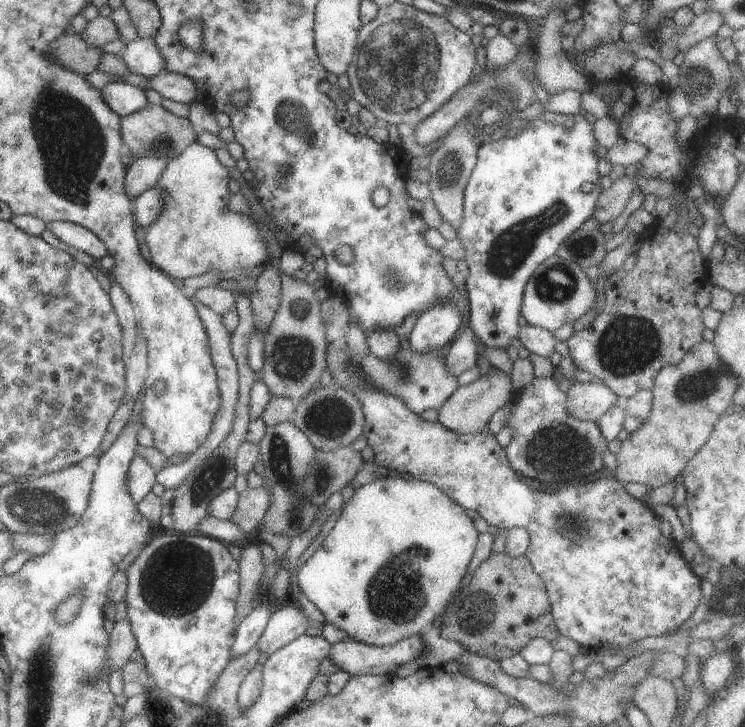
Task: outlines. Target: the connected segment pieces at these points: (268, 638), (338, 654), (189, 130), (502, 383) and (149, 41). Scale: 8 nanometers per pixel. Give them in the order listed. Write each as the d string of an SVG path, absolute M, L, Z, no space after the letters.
M290 602L278 607L258 640L258 650L268 656L297 637L306 635L310 627L308 617L299 604Z
M422 634L410 636L390 646L375 646L352 641L340 640L332 645L330 660L336 668L350 675L384 675L396 673L399 666L420 658L426 648Z
M146 104L144 108L140 108L140 110L136 110L136 112L132 112L132 114L128 114L126 117L122 117L122 124L120 124L120 137L123 144L128 146L128 150L130 150L130 155L134 155L136 159L141 158L143 156L158 156L159 158L164 158L166 161L170 161L176 156L180 156L182 152L197 141L197 128L193 127L192 123L188 118L180 118L176 116L174 113L166 110L161 105L154 104Z
M494 367L488 368L486 374L482 374L479 380L460 386L438 409L437 422L442 424L443 428L448 428L453 432L463 434L476 434L487 429L488 422L500 408L514 399L515 393L512 387L512 378L510 374Z
M140 36L130 43L126 43L121 54L124 64L132 73L152 78L160 70L164 70L165 59L156 46L155 38Z

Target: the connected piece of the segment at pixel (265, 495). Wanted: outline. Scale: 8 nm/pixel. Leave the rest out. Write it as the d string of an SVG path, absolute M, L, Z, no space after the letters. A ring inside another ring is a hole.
M265 485L248 488L240 494L238 506L231 520L244 532L258 530L270 506L270 494Z

